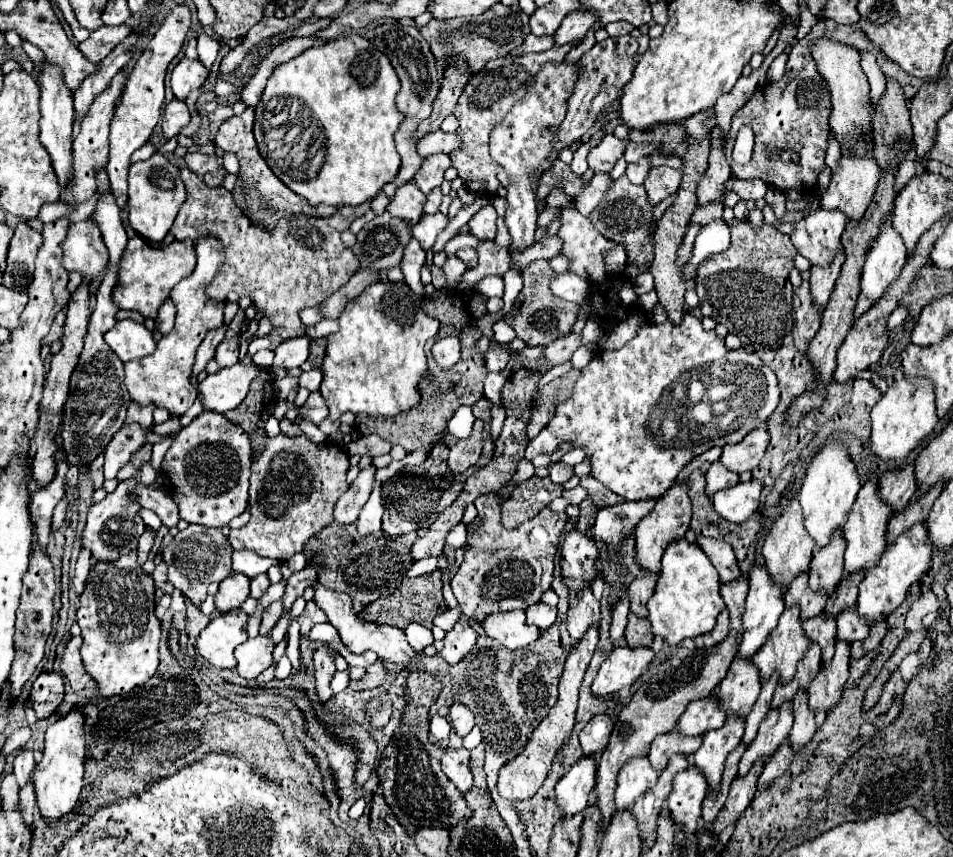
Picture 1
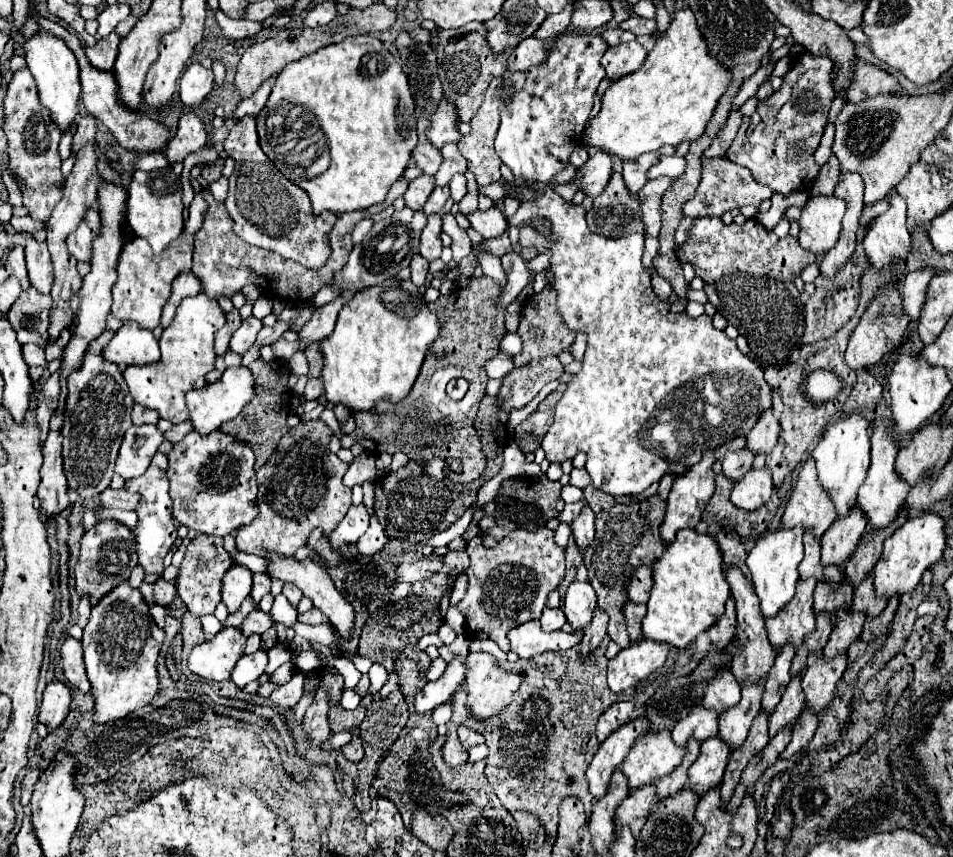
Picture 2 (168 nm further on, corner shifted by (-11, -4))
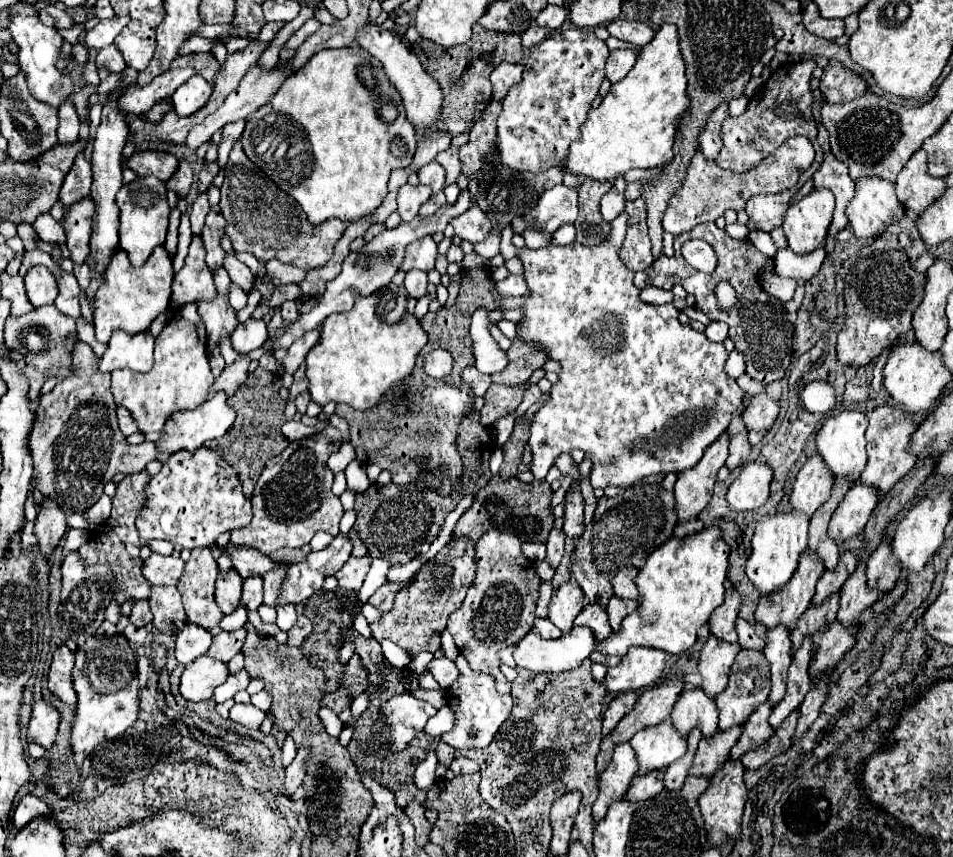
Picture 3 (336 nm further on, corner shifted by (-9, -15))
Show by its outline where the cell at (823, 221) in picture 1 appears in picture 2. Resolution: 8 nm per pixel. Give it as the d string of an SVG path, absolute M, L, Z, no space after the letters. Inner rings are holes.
M835 196L809 198L799 218L801 224L799 244L817 256L823 256L837 244L843 216L845 216L843 200Z

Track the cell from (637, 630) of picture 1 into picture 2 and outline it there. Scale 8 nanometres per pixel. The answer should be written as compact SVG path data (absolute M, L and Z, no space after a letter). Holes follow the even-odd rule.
M627 602L625 608L623 608L625 618L627 618L627 632L629 632L629 638L633 642L637 642L637 640L643 638L641 624L643 624L643 618L645 618L645 610L647 610L647 606L633 604L633 602Z

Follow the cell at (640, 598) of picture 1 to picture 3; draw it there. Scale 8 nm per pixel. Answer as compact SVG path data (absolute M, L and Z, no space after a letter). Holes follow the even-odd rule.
M623 567L611 579L613 593L619 595L619 597L623 597L623 599L637 599L639 597L639 591L637 591L637 585L635 585L635 575L637 575L637 569L635 567Z

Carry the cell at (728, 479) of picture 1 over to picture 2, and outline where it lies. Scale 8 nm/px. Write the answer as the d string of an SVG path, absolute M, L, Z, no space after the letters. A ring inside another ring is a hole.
M745 450L727 452L721 464L723 464L723 474L725 474L729 480L739 482L739 480L751 470L753 456L751 456L751 452L745 452Z

